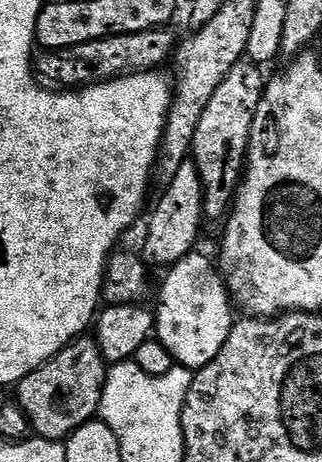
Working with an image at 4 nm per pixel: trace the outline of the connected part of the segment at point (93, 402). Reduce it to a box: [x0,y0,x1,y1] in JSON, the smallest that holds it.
[16,334,108,441]

